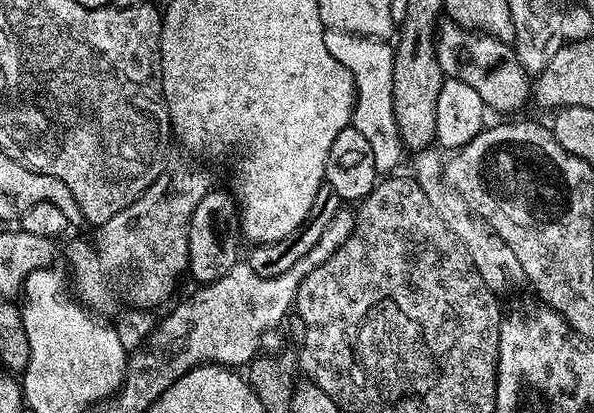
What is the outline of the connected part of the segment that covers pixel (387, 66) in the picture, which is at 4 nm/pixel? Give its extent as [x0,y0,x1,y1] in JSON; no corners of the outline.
[325,29,406,176]

